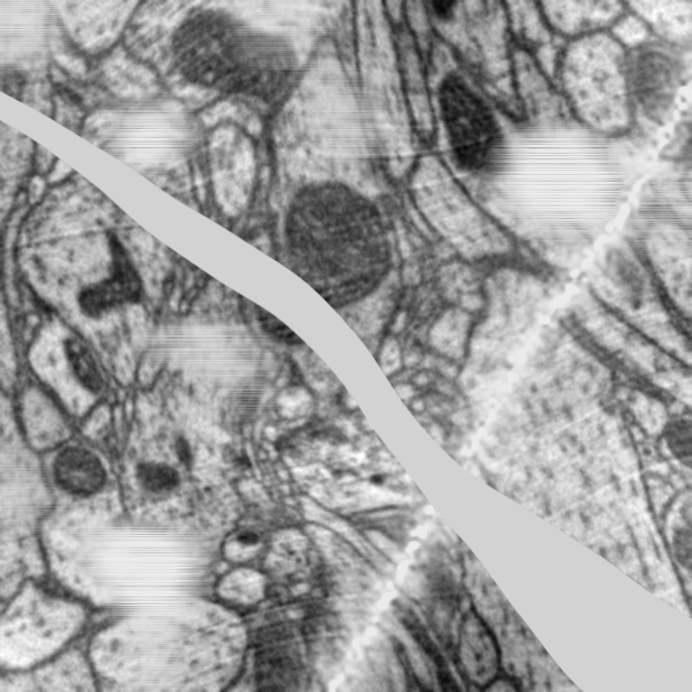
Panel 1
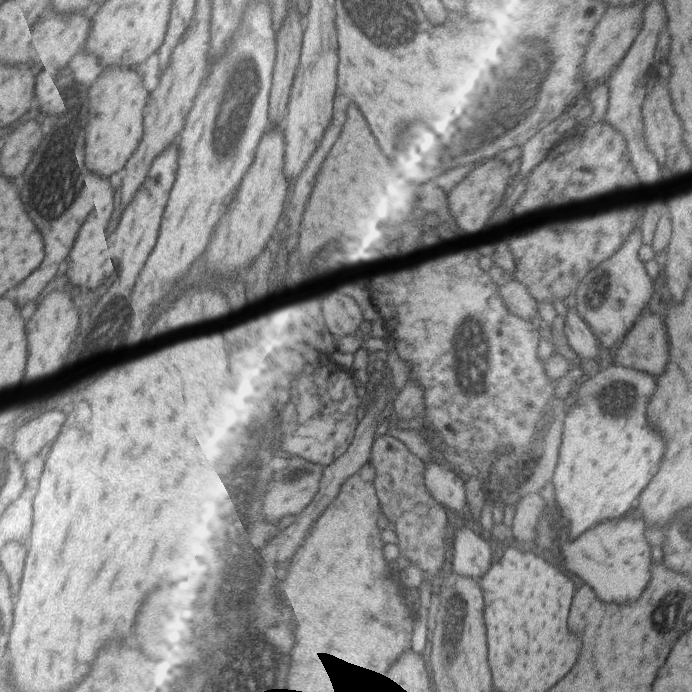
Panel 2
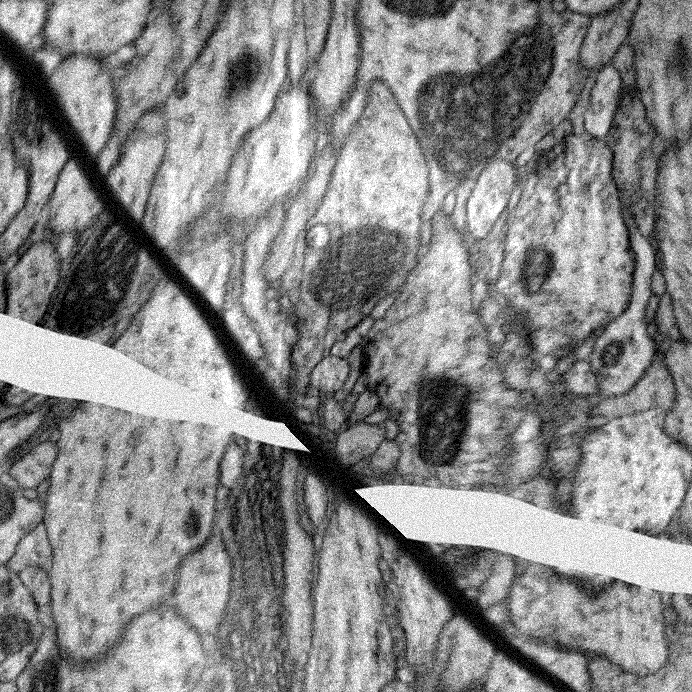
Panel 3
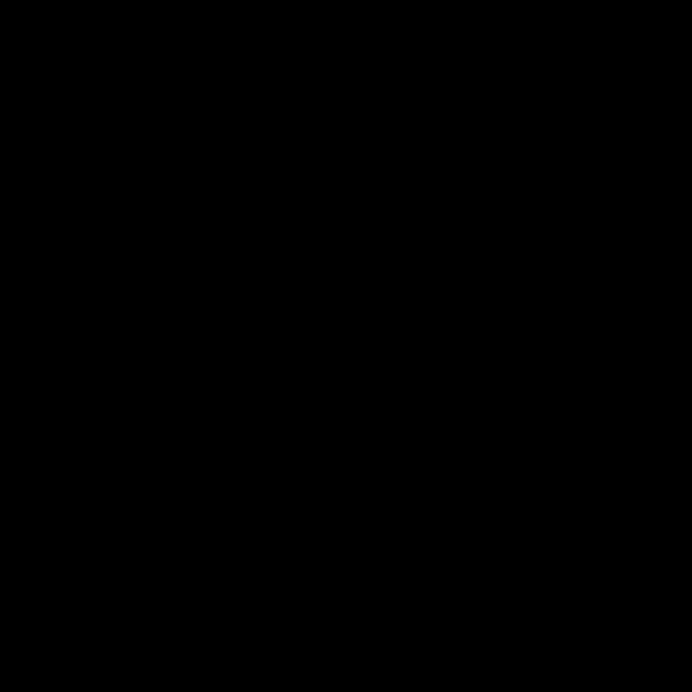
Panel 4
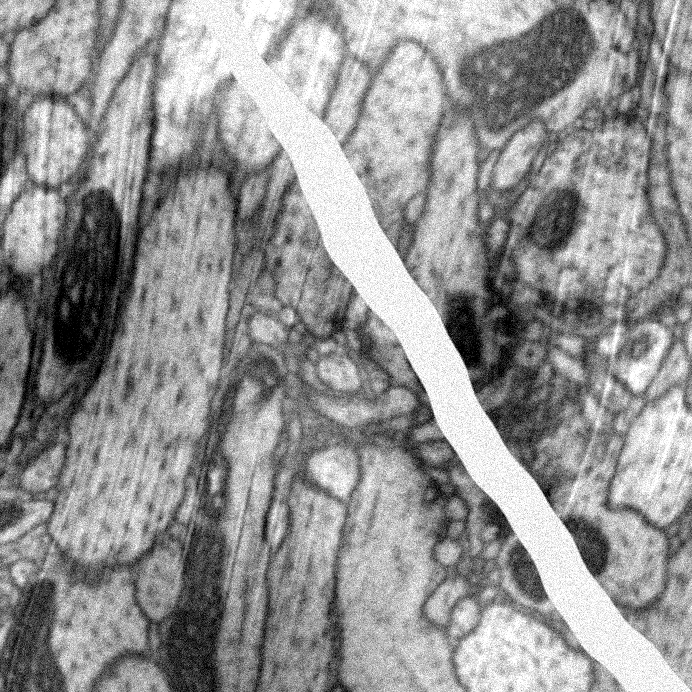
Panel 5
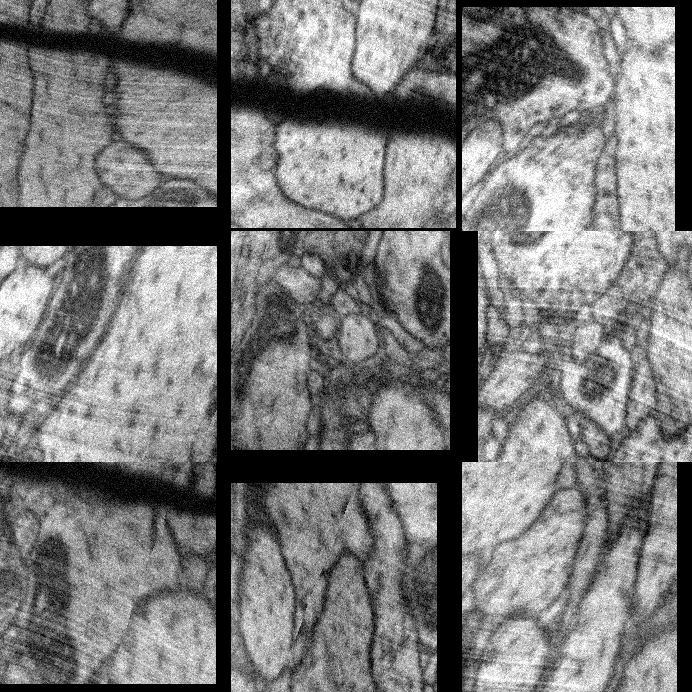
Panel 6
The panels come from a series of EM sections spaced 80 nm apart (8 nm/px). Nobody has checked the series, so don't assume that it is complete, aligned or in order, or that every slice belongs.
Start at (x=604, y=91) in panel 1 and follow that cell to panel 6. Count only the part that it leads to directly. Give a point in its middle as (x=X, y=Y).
(x=511, y=667)

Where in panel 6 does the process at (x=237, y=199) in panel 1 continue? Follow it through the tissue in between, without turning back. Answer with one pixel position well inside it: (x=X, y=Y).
(x=474, y=158)

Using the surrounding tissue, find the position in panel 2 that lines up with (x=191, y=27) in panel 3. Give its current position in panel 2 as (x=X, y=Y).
(x=197, y=43)

